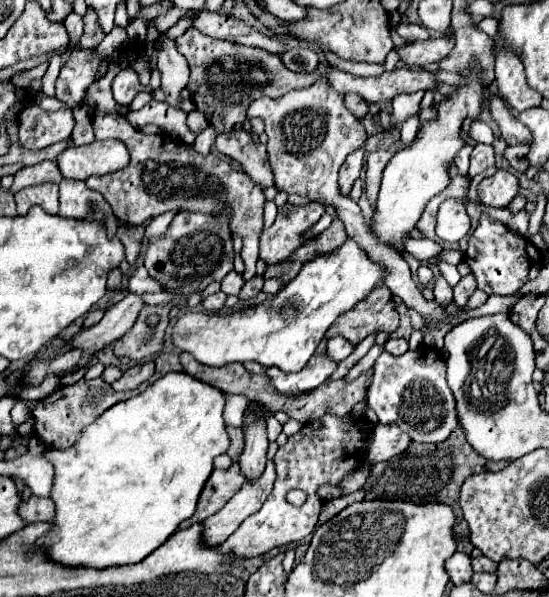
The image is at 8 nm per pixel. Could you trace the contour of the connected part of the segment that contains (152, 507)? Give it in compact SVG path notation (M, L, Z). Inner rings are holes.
M169 372L141 394L117 402L103 412L85 432L81 432L73 448L47 450L45 456L55 466L51 498L57 506L57 516L53 518L53 532L45 534L37 546L47 548L49 556L65 566L107 568L141 562L159 548L183 520L193 516L199 492L213 472L215 456L229 448L223 408L223 392L187 372Z

